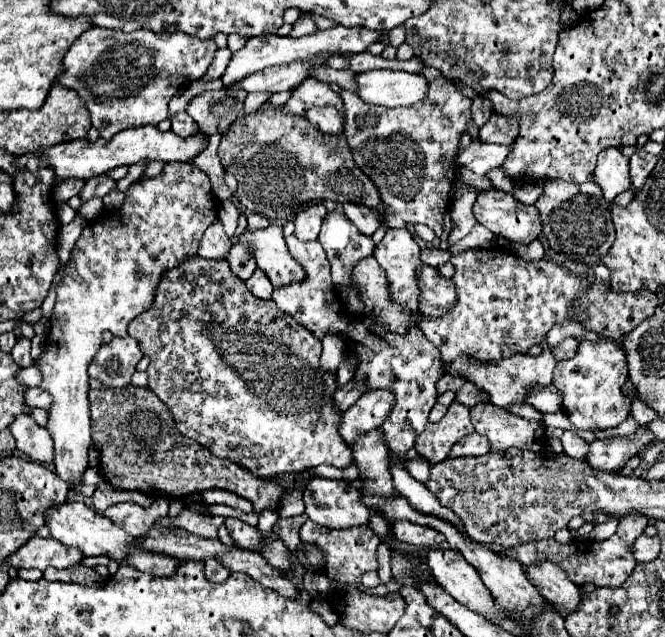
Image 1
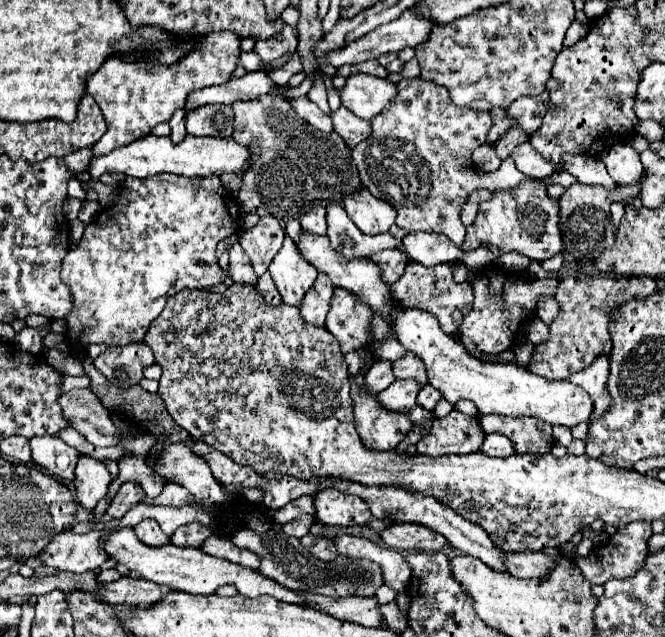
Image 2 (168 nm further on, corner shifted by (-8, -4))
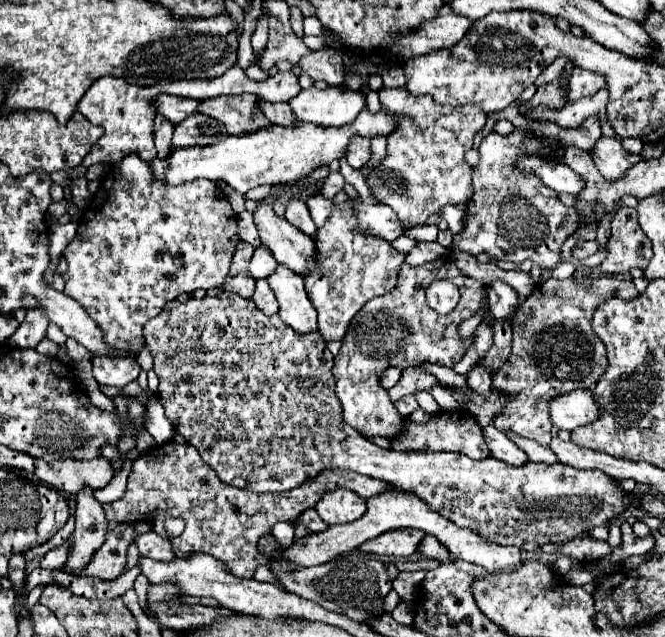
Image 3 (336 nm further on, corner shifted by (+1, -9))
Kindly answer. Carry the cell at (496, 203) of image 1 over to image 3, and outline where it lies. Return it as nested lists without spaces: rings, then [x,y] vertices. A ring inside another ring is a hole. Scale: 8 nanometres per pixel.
[[[514,127],[508,135],[490,133],[482,139],[480,161],[472,167],[474,195],[466,205],[466,227],[454,235],[452,245],[470,255],[488,253],[498,261],[520,263],[530,259],[540,269],[554,269],[560,263],[564,241],[578,229],[578,211],[560,203],[554,189],[542,185],[534,173],[516,169],[518,157],[540,157],[544,151],[530,153],[524,147],[526,137],[536,137],[524,127]]]

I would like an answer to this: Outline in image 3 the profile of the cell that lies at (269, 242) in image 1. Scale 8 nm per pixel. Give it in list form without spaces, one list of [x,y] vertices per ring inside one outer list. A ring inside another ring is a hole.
[[[278,265],[278,269],[268,277],[268,283],[280,303],[278,315],[284,323],[288,323],[296,333],[318,331],[316,309],[310,303],[304,289],[304,279],[298,273]]]

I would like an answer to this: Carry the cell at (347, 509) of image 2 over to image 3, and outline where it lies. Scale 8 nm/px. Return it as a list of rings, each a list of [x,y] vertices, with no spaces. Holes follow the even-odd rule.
[[[336,489],[322,495],[322,499],[316,503],[316,511],[328,525],[350,523],[366,513],[366,501],[362,501],[362,497],[350,489]]]

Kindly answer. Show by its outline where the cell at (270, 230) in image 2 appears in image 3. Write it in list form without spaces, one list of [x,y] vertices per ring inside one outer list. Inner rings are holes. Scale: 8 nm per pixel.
[[[260,245],[254,251],[254,257],[250,261],[250,273],[252,273],[252,277],[266,279],[266,277],[270,277],[270,273],[274,273],[276,267],[278,267],[278,263],[274,261],[270,249],[266,249],[264,245]]]

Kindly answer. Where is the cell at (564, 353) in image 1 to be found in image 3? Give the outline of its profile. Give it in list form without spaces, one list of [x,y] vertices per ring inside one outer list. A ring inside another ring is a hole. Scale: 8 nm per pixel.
[[[600,277],[600,279],[584,279],[582,283],[574,283],[572,279],[548,279],[542,285],[534,289],[534,293],[524,301],[524,305],[516,311],[516,317],[512,321],[512,353],[506,365],[502,365],[498,371],[492,373],[492,387],[500,387],[500,393],[506,393],[506,409],[494,419],[494,425],[504,431],[512,429],[514,433],[534,439],[542,445],[550,445],[550,429],[552,421],[548,415],[548,403],[564,393],[576,391],[576,389],[594,389],[600,375],[606,369],[606,349],[600,341],[600,337],[592,331],[592,315],[594,309],[612,297],[622,299],[634,299],[640,293],[636,291],[632,281],[624,281],[618,277]]]

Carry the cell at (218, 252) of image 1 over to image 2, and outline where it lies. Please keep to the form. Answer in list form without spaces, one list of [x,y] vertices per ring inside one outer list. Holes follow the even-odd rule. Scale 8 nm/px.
[[[239,244],[229,246],[229,274],[233,282],[247,282],[247,284],[257,284],[257,276],[247,260],[247,254]]]

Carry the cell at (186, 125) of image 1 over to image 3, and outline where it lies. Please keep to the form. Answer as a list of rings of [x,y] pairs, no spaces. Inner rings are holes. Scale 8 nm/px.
[[[156,115],[154,119],[154,143],[158,149],[158,157],[166,157],[170,153],[170,139],[172,139],[172,123],[166,117]]]

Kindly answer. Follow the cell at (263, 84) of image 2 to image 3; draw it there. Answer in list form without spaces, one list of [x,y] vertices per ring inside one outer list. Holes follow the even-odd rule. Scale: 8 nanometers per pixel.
[[[160,93],[158,97],[154,97],[156,113],[160,113],[162,117],[166,117],[172,123],[180,123],[188,115],[192,115],[196,111],[198,103],[200,101],[182,99],[182,97],[174,97],[174,95],[168,95],[168,93]]]

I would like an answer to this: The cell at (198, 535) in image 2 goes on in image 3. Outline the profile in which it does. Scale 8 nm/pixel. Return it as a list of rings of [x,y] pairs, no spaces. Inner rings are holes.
[[[164,443],[146,451],[136,463],[134,471],[128,479],[128,489],[122,499],[114,503],[104,503],[106,519],[114,527],[118,523],[134,523],[146,521],[152,523],[154,531],[170,539],[164,531],[166,517],[182,517],[186,521],[186,529],[180,537],[172,537],[174,553],[206,553],[216,557],[226,565],[230,573],[242,579],[252,579],[254,571],[260,565],[268,565],[268,557],[258,551],[258,539],[272,533],[272,527],[278,521],[292,523],[298,513],[314,507],[318,499],[334,489],[352,489],[362,499],[380,495],[390,489],[386,481],[378,481],[360,473],[342,473],[338,469],[324,469],[318,477],[306,481],[306,485],[298,485],[298,489],[282,491],[282,493],[250,493],[230,485],[222,485],[218,475],[202,461],[198,449],[188,443]]]

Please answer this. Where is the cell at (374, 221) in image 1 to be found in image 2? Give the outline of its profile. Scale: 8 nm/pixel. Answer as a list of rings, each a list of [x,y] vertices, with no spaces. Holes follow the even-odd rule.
[[[359,190],[355,196],[347,196],[343,200],[343,206],[363,234],[387,232],[395,222],[395,210],[391,204],[375,198],[369,190]]]

